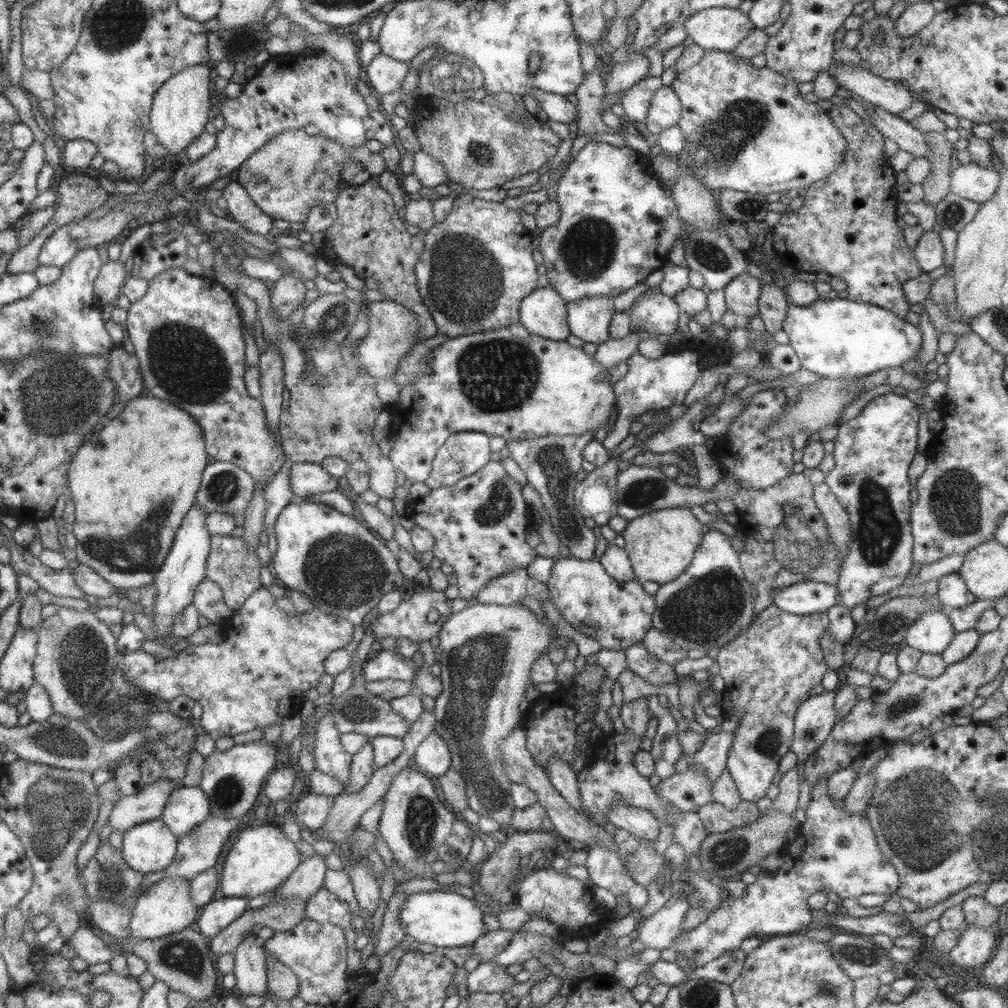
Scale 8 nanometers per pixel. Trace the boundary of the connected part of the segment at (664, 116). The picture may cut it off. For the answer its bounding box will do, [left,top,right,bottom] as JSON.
[644,85,681,136]

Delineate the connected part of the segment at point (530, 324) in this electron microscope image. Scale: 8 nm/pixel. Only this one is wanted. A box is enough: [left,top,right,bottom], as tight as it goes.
[518,284,570,341]

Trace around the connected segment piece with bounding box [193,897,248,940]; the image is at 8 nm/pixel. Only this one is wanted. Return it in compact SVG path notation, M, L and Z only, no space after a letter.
M224 897L209 901L202 907L196 916L195 930L208 940L225 928L235 918L239 918L248 908L248 899L239 897Z

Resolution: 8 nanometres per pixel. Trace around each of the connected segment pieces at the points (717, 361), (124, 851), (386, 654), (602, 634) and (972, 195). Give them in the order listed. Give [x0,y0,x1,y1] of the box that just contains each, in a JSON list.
[[601,336,732,456],[121,819,176,875],[361,649,417,681],[547,557,653,650],[949,162,1000,204]]

